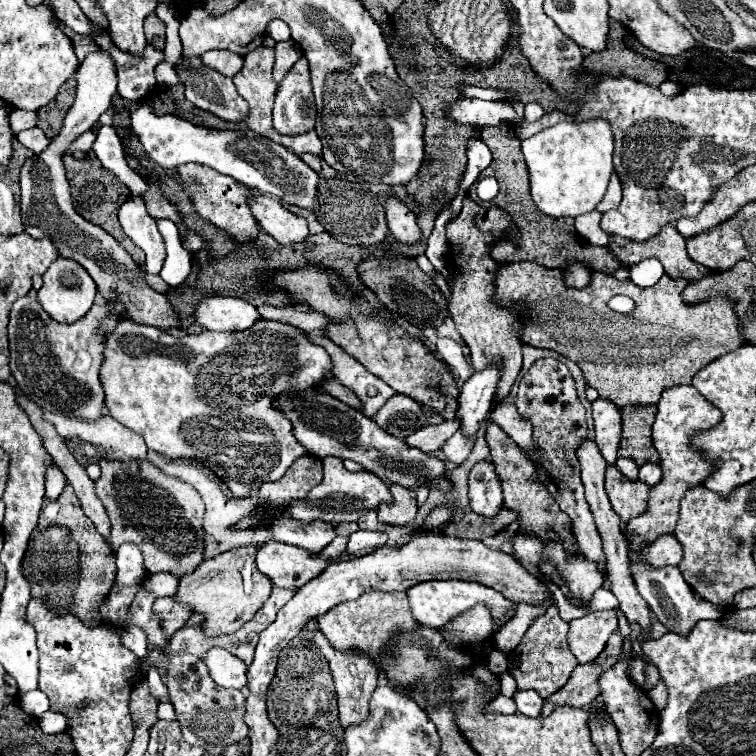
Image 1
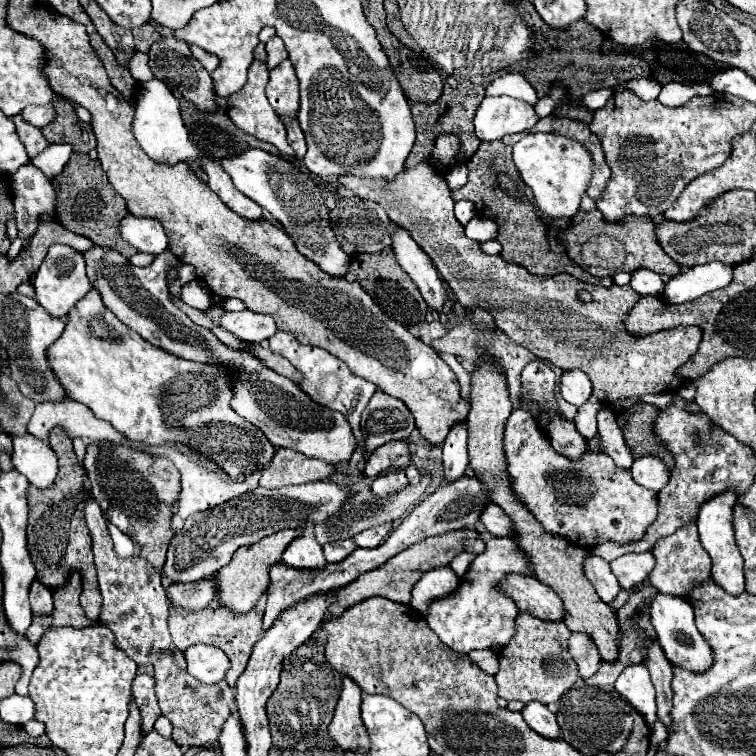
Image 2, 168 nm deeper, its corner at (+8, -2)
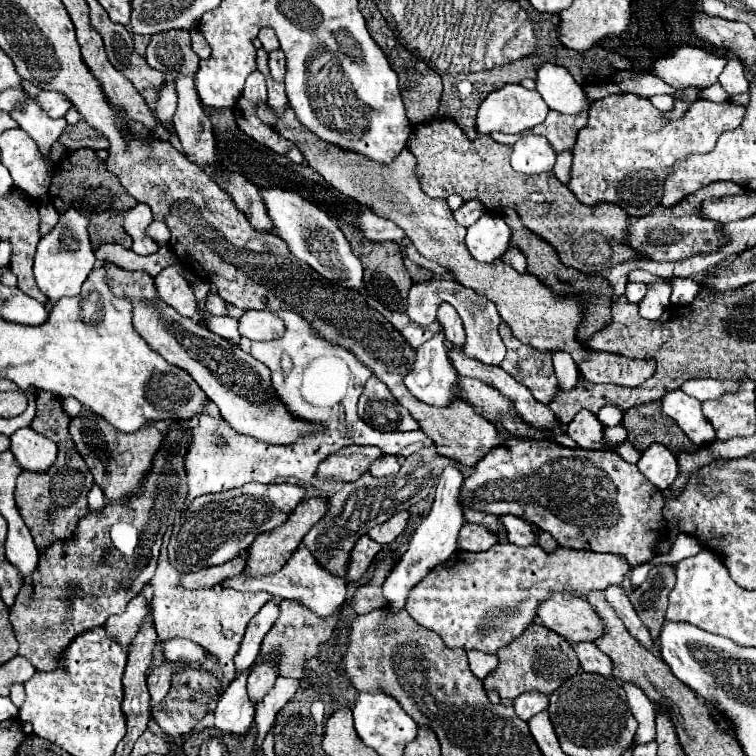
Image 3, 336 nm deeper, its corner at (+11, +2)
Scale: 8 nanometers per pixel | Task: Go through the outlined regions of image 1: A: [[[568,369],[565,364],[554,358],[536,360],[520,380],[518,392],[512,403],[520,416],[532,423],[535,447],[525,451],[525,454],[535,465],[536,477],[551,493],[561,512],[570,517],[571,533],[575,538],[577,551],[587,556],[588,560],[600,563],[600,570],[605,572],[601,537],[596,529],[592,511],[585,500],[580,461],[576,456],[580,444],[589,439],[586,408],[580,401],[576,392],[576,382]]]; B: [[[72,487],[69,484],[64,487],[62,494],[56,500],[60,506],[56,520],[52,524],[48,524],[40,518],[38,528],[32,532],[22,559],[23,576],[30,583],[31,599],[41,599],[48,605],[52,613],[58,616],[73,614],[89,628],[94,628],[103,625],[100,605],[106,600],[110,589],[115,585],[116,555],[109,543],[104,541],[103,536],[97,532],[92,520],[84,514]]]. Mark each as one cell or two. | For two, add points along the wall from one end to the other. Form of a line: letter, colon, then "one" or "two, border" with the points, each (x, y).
A: one
B: one

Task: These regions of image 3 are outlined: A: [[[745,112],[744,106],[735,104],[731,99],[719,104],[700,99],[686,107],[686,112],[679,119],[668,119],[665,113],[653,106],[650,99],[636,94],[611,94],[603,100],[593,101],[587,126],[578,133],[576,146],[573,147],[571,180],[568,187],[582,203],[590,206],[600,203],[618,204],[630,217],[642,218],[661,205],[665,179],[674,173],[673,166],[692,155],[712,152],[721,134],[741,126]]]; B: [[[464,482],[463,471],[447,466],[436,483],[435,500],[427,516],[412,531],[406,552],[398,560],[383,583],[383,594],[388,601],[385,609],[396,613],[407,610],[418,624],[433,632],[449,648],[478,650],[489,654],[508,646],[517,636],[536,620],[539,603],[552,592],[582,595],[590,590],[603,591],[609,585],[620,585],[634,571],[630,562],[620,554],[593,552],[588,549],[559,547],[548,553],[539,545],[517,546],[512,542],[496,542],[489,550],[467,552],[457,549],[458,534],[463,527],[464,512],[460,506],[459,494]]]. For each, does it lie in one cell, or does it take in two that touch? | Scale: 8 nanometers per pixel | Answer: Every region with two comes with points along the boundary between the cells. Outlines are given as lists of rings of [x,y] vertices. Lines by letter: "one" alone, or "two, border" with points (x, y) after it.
A: one
B: two, border (456, 548), (451, 557), (436, 565), (408, 592), (404, 608)

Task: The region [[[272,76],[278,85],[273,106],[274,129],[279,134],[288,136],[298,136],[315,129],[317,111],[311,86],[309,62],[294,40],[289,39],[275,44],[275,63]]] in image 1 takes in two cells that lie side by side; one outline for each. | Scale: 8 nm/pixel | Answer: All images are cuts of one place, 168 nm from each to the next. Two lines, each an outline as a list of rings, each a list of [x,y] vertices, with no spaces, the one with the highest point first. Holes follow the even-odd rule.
[[[292,39],[275,44],[275,63],[272,76],[277,85],[280,85],[280,81],[284,80],[301,55],[300,46]]]
[[[302,54],[278,85],[273,126],[279,134],[298,136],[315,129],[316,117],[309,62]]]

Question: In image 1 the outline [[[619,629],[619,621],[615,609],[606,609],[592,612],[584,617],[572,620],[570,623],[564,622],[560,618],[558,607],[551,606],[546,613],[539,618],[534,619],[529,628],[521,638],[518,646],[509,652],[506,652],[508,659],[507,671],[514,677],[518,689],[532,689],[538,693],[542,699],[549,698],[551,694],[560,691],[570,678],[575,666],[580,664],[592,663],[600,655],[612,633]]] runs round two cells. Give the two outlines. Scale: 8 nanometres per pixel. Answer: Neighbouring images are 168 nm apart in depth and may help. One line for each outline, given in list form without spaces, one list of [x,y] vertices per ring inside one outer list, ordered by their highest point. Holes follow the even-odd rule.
[[[551,606],[545,614],[534,619],[518,646],[506,652],[507,671],[514,677],[518,689],[532,689],[545,699],[564,687],[575,666],[579,664],[568,647],[568,630],[569,623],[560,618],[558,607]]]
[[[615,609],[592,612],[569,623],[567,635],[568,647],[580,664],[592,663],[600,655],[612,633],[619,629],[619,621]]]

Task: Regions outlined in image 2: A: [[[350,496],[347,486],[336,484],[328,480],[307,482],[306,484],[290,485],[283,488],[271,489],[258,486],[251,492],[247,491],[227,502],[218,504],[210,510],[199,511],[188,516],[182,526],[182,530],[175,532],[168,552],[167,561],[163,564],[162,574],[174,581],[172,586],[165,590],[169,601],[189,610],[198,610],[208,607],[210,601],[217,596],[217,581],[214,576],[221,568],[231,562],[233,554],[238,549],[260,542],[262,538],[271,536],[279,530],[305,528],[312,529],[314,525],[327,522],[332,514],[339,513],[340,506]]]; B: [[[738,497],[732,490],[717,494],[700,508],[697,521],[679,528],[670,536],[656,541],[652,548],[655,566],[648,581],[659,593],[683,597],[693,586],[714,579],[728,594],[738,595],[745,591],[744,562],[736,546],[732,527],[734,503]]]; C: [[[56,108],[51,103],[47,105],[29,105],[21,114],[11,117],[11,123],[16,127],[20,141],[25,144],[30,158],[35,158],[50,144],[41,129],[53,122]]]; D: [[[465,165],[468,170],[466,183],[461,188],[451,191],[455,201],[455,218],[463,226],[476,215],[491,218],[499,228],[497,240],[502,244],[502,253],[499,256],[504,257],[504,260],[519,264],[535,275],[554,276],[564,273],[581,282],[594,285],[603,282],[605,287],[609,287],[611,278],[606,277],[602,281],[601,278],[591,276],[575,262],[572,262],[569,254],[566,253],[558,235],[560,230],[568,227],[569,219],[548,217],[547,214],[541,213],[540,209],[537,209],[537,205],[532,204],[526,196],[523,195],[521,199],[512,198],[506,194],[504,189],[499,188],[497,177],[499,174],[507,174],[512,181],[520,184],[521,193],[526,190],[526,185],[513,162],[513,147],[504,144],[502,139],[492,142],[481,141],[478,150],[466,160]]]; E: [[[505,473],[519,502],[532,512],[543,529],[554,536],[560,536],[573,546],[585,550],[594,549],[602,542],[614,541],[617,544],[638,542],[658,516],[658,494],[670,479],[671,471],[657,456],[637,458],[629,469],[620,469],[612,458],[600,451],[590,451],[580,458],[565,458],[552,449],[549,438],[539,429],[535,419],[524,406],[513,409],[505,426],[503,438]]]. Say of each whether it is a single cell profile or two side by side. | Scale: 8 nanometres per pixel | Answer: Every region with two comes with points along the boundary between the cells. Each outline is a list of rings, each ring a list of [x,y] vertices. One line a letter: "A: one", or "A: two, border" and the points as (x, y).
A: two, border (213, 577), (193, 581), (174, 583)
B: two, border (696, 521), (699, 542), (710, 559), (711, 578)
C: two, border (21, 114), (26, 121), (41, 128)
D: two, border (455, 202), (460, 199), (468, 199), (473, 204), (477, 214)
E: two, border (630, 469), (630, 475), (640, 485), (656, 492)

